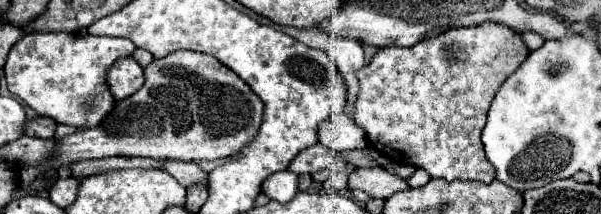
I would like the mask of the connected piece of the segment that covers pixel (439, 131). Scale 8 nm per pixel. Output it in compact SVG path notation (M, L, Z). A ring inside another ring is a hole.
M495 23L447 29L441 35L429 37L407 49L381 49L369 65L357 71L361 91L355 101L353 119L361 129L365 129L369 145L381 155L389 157L393 163L421 167L431 177L441 177L447 181L471 179L491 183L495 179L495 169L487 161L481 143L485 115L501 83L511 73L515 73L515 69L527 59L527 55L529 51L521 41L521 35L507 25Z

